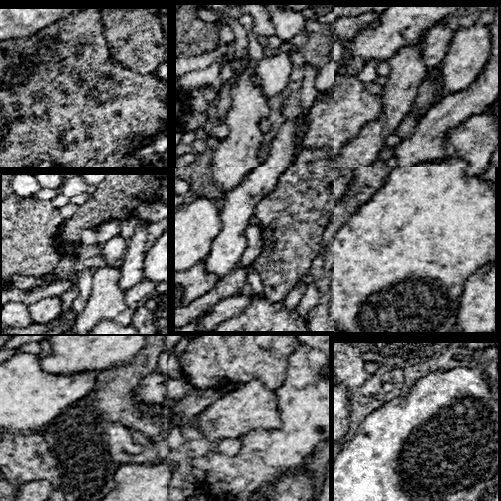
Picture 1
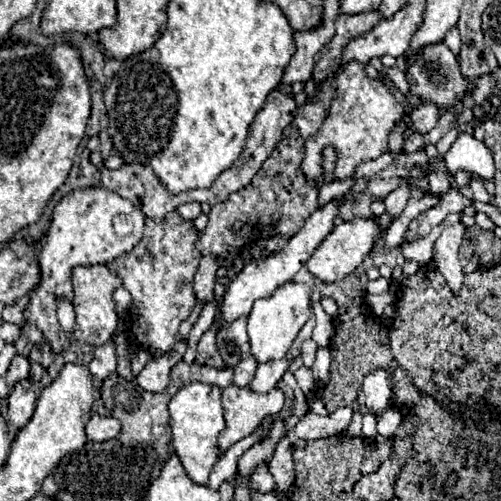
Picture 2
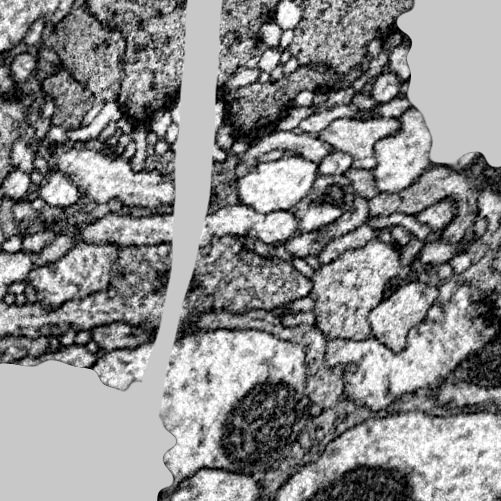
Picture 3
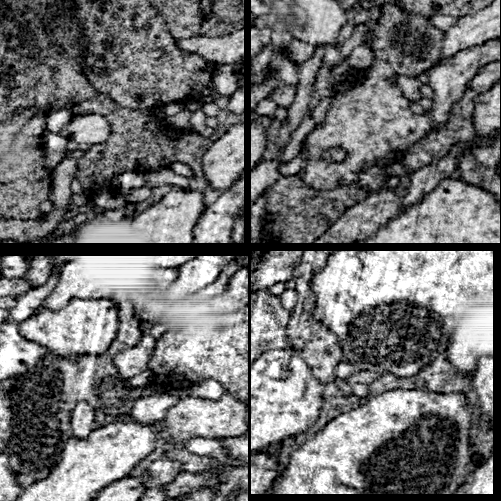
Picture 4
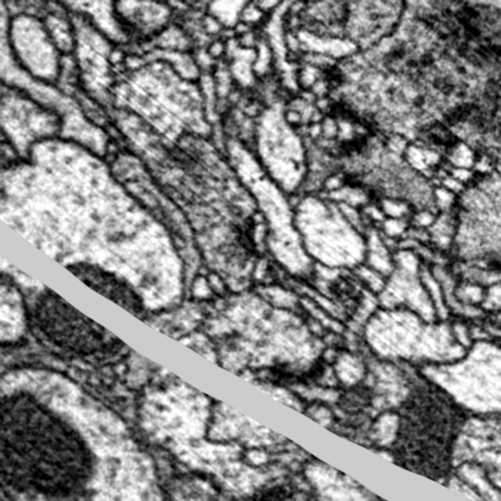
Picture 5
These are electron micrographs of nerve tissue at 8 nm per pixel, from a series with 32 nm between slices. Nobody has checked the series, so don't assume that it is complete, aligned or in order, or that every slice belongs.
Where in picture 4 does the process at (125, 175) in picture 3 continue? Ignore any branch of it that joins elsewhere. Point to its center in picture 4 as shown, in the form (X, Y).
(234, 152)

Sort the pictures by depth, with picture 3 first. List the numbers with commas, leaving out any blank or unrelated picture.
3, 1, 5, 2, 4

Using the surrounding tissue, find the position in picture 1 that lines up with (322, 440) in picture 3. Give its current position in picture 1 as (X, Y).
(393, 392)

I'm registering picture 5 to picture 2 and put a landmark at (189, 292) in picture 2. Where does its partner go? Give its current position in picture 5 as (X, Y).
(278, 310)

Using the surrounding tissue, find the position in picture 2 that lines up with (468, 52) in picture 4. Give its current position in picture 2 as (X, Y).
(421, 14)

